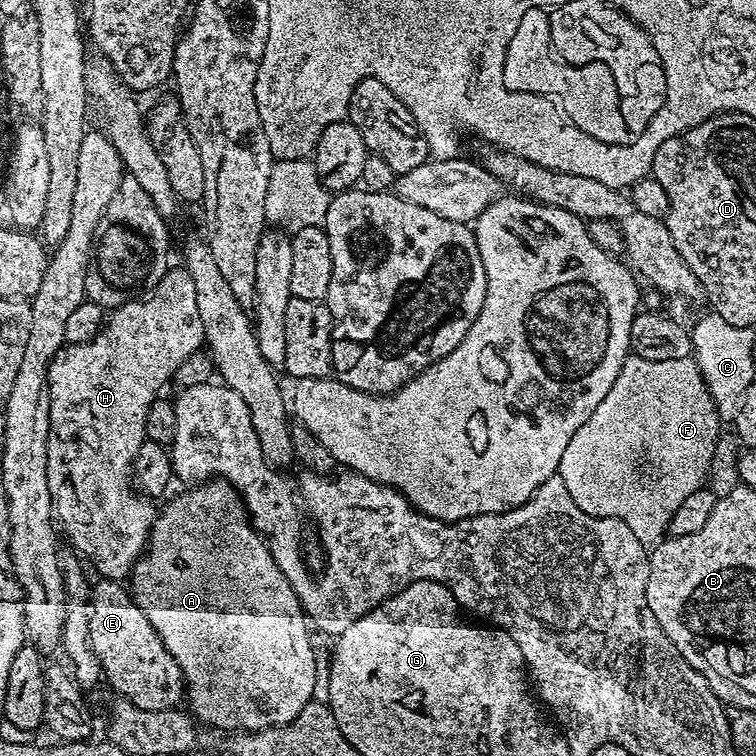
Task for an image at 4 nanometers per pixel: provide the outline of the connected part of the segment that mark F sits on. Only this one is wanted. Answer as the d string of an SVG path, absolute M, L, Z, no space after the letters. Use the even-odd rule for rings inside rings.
M629 355L625 360L618 378L614 378L614 386L610 386L610 394L598 402L598 410L578 426L574 438L570 438L570 446L566 446L566 454L562 454L562 462L558 475L562 482L566 482L566 490L570 490L570 498L586 514L591 516L605 516L626 522L630 530L634 530L634 538L645 546L655 546L665 539L668 530L668 520L674 518L674 510L682 506L685 498L690 498L694 490L698 490L704 483L708 474L708 467L712 461L712 455L716 449L716 441L722 435L722 423L719 418L719 412L715 408L714 398L711 397L710 390L707 389L706 382L699 372L699 366L689 358L687 360L667 360L666 362L650 362L641 356Z

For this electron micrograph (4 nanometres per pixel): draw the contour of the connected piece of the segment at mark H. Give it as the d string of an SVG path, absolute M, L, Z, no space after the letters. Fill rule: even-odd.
M172 266L151 294L133 298L111 309L96 337L81 344L65 343L50 362L46 482L50 486L52 511L59 527L68 531L73 546L77 548L73 549L89 565L92 563L96 567L97 577L127 581L132 568L148 546L148 536L152 533L158 508L134 487L132 464L146 439L144 427L150 406L163 393L160 391L164 383L168 384L173 379L178 366L190 354L201 351L203 344L204 323L202 318L198 318L198 294L194 290L194 278L190 278L187 268Z

